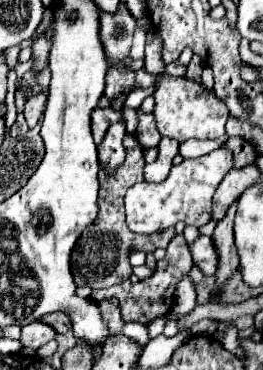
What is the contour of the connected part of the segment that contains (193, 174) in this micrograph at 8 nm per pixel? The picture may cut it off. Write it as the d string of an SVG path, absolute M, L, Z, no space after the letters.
M214 150L198 158L186 158L180 164L174 164L168 178L160 184L138 182L126 192L126 222L132 232L152 234L164 228L174 226L176 222L202 226L212 216L212 196L224 174L232 168L232 154L228 150Z

